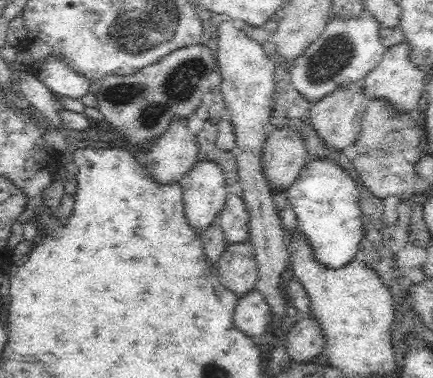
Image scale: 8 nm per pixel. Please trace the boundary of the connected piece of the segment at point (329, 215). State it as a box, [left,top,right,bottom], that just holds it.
[287,156,362,267]

